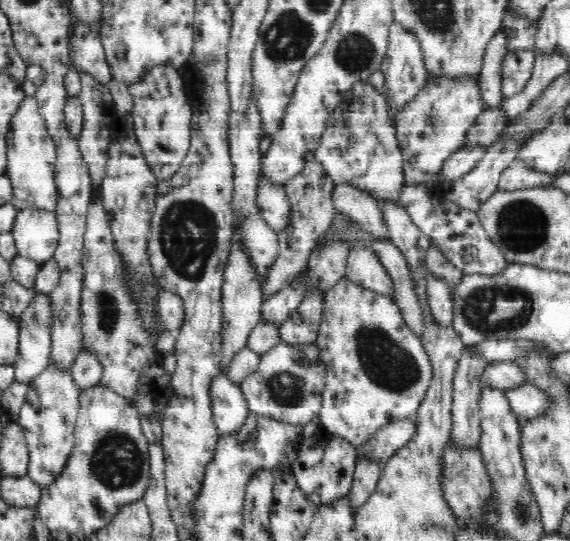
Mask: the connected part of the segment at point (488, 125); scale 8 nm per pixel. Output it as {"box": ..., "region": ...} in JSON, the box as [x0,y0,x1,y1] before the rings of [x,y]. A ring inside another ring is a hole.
{"box":[463,104,510,148],"region":[[[501,104],[498,108],[484,108],[478,115],[473,127],[466,135],[463,146],[483,146],[488,148],[500,139],[503,130],[510,124],[505,117]]]}

